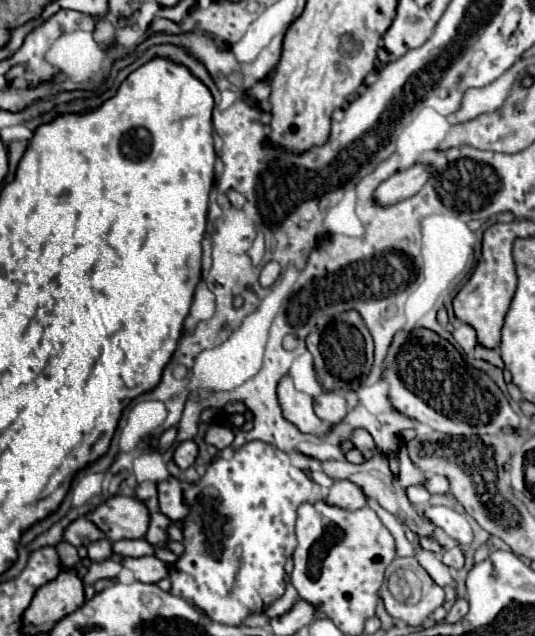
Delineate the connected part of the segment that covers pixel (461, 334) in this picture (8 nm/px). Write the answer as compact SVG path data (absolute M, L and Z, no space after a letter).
M458 323L456 329L454 329L454 337L456 337L458 347L460 347L464 353L470 353L470 351L478 345L476 331L474 331L474 327L468 325L468 323Z

